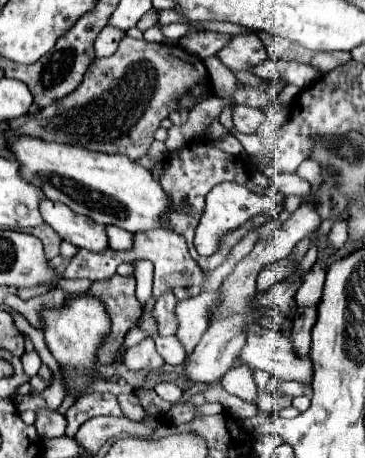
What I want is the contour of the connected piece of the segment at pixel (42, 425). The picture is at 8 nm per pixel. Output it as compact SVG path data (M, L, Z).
M39 409L35 413L37 413L35 429L37 429L41 439L53 439L53 437L65 435L67 419L59 411L55 411L55 409Z

